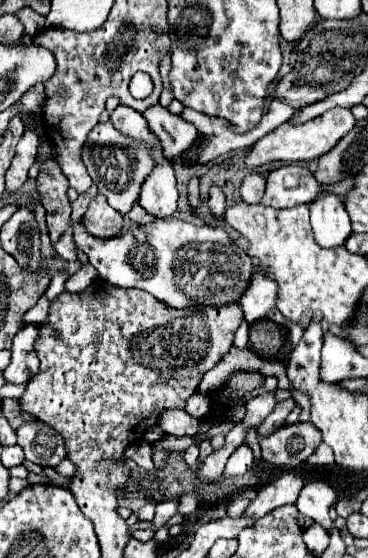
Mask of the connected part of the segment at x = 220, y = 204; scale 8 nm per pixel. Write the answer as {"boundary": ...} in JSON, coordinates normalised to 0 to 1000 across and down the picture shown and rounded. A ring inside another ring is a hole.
{"boundary":[[[576,332],[576,339],[571,339],[565,375],[571,375],[571,382],[576,382],[582,392],[592,392],[592,396],[609,392],[609,382],[614,382],[614,353],[609,353],[609,342],[592,332]]]}

